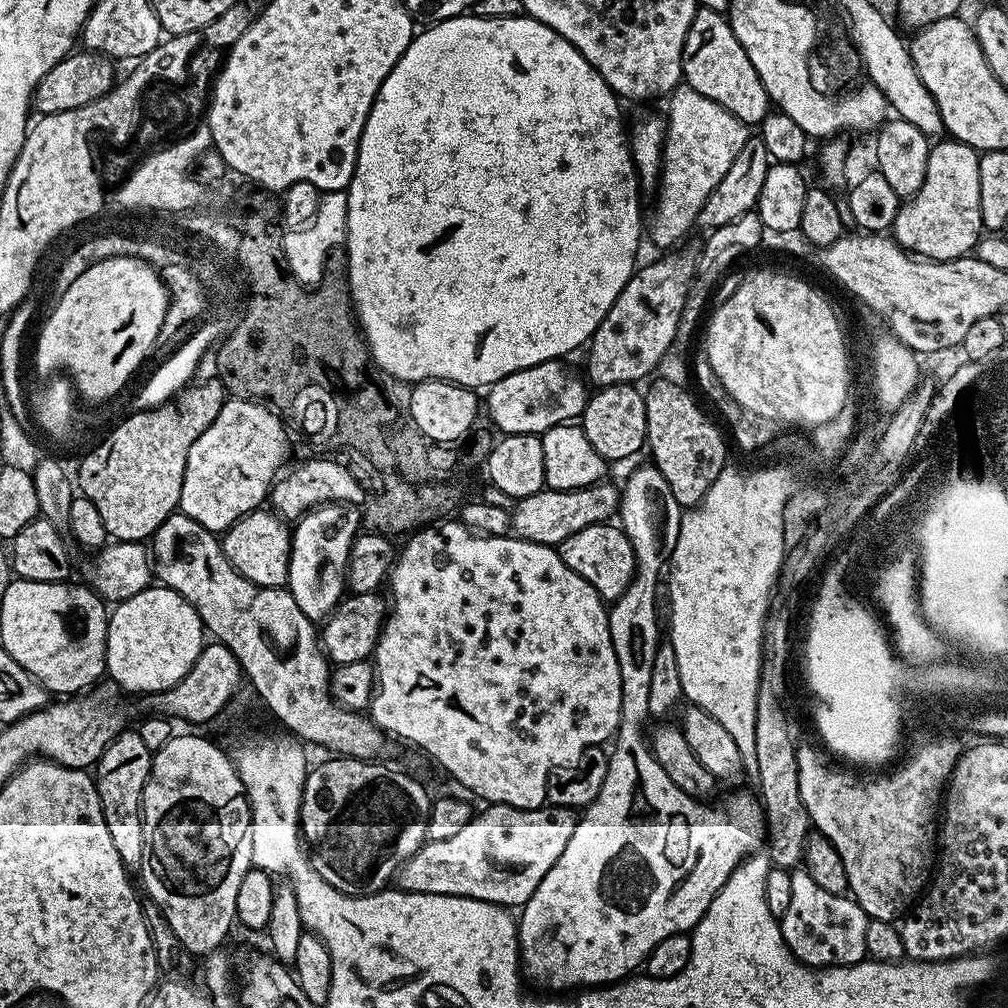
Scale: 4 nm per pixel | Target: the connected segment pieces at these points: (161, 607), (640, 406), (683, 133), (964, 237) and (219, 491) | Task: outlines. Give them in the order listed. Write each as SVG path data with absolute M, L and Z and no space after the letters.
M149 586L111 609L104 659L106 672L128 692L166 692L186 678L205 643L206 629L194 606L173 588Z
M611 384L609 388L593 391L584 408L582 427L590 446L598 450L605 462L628 460L639 448L645 447L648 438L646 402L644 392L631 384Z
M681 83L676 87L666 103L664 160L660 163L656 208L650 224L650 240L656 247L664 248L660 250L673 249L682 242L692 224L697 223L706 198L710 198L714 186L726 178L726 170L734 166L738 150L742 150L750 138L749 125L734 118L734 114L718 106L718 102L710 102L706 94L698 94L689 84Z
M951 138L929 147L926 178L920 189L901 203L890 229L900 247L925 260L957 260L975 249L984 228L978 198L980 157L976 149Z
M235 398L225 399L222 410L218 410L218 418L214 418L214 422L210 422L210 426L206 426L204 433L196 439L194 446L190 446L190 454L186 458L186 470L184 471L184 477L182 478L182 494L180 495L179 511L190 518L194 518L194 522L198 522L204 529L208 529L217 534L226 532L230 525L240 520L247 512L257 511L257 509L269 499L269 491L276 480L278 473L289 463L288 432L284 427L286 427L285 421L281 419L267 403L254 400L238 400Z

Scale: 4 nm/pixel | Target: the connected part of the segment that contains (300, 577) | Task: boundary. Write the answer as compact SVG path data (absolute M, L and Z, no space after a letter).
M346 503L322 504L311 511L306 511L295 521L292 533L292 549L288 563L287 589L291 592L294 602L298 602L298 610L306 614L314 622L323 621L331 616L337 604L346 595L348 578L348 556L352 552L352 544L362 532L362 512L357 505Z

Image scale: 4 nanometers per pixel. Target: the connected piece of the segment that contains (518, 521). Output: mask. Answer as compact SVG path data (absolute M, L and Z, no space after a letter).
M601 482L591 484L588 488L575 488L573 492L545 490L517 500L511 509L511 531L522 540L558 546L566 538L570 538L570 534L586 530L586 526L611 521L620 507L620 488L608 483Z

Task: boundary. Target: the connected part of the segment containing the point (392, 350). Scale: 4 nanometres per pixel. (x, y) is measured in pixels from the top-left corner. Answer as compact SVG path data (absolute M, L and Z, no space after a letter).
M471 14L455 16L449 20L435 21L425 32L417 31L413 35L410 46L398 58L394 70L382 82L382 86L376 95L374 106L366 118L366 126L360 135L360 145L356 155L356 165L352 181L348 183L348 234L346 237L346 249L348 248L348 288L350 293L350 304L354 309L355 319L360 325L360 331L368 342L368 351L371 359L388 376L396 380L410 380L417 382L422 380L448 380L450 383L458 384L464 388L473 390L487 389L494 382L506 378L506 374L514 374L518 370L526 370L530 366L538 366L547 360L559 360L567 357L567 352L572 352L576 347L587 345L596 327L606 318L610 306L622 294L626 282L632 277L632 273L638 267L636 251L640 248L640 195L642 189L636 174L636 167L632 161L629 141L626 139L626 120L620 117L620 104L615 92L610 85L596 73L586 62L582 53L566 38L562 38L550 26L538 22L527 14L521 14L514 18L478 18Z

